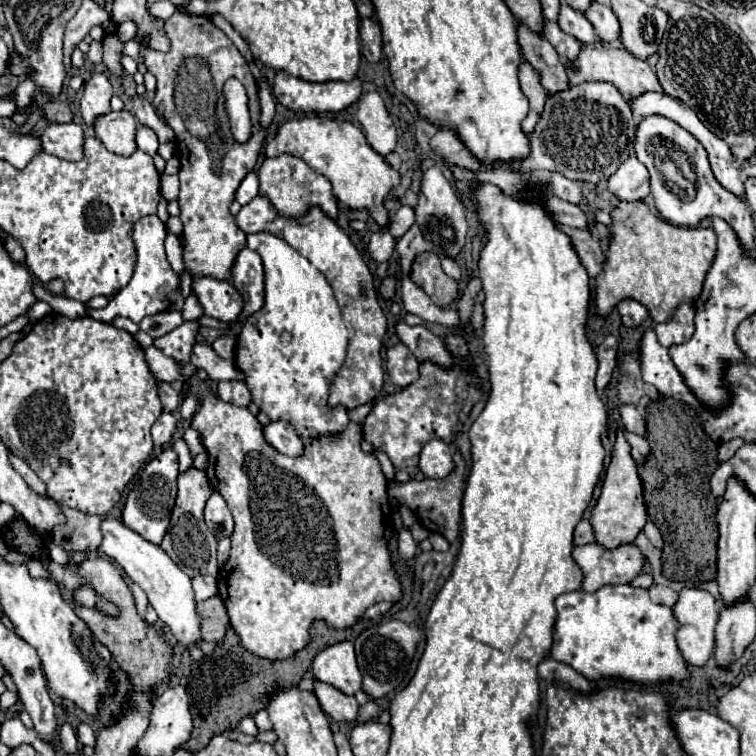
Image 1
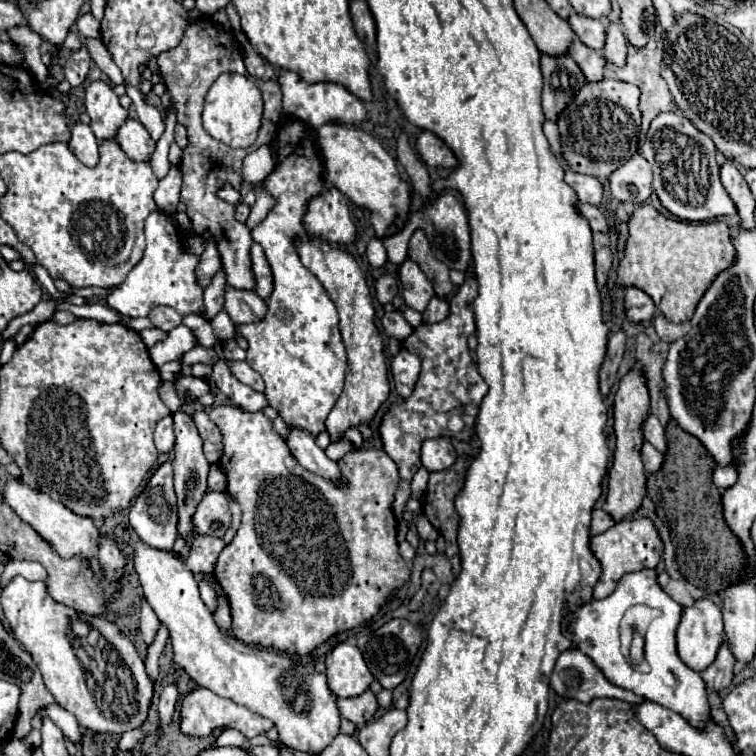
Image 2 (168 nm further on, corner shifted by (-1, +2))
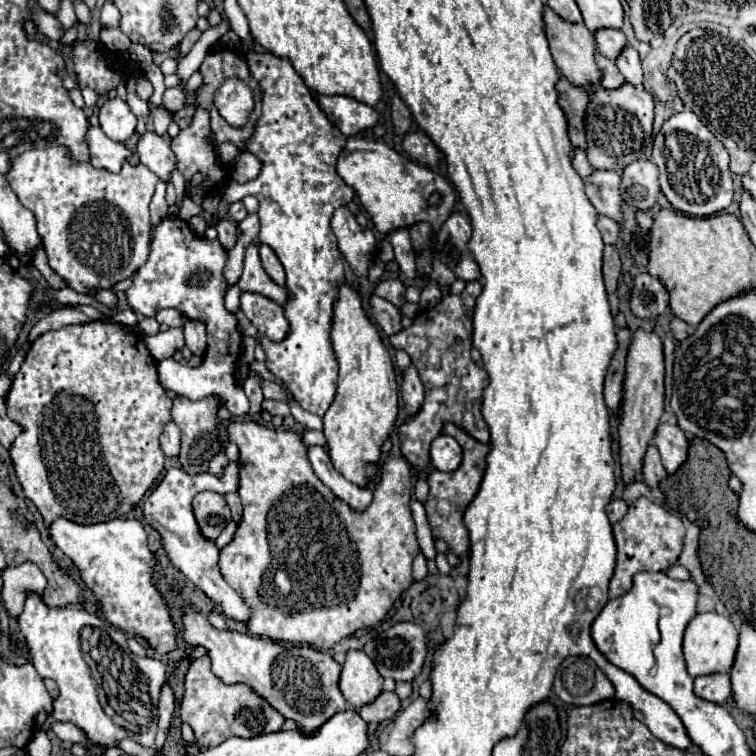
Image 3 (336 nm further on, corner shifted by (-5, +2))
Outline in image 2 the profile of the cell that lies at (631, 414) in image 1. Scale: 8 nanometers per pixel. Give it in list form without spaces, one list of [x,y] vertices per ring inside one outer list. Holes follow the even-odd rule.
[[[648,415],[644,421],[644,439],[650,441],[660,453],[666,453],[666,435],[664,435],[664,425],[658,421],[658,417]]]

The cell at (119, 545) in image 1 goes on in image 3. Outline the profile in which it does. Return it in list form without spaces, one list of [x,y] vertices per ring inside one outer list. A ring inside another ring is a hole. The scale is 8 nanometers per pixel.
[[[196,605],[182,607],[182,641],[188,651],[204,647],[212,663],[212,673],[226,685],[244,683],[258,697],[266,699],[284,719],[298,723],[304,735],[316,733],[332,715],[346,711],[346,699],[338,691],[340,665],[330,653],[316,651],[308,645],[284,647],[272,639],[262,639],[248,633],[218,631],[210,621],[198,611]],[[290,653],[292,653],[292,679],[290,679]]]

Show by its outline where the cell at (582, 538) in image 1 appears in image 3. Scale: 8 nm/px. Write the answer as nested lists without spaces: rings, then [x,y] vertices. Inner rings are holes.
[[[614,499],[614,501],[610,501],[608,503],[608,507],[606,507],[606,513],[608,513],[608,519],[610,519],[610,523],[614,525],[616,521],[620,521],[624,515],[626,515],[626,503],[622,501],[622,499]]]

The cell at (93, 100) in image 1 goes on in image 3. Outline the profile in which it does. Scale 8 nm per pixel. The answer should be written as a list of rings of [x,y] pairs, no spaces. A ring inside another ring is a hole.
[[[120,97],[108,99],[100,107],[100,127],[112,141],[126,141],[136,129],[136,115]]]

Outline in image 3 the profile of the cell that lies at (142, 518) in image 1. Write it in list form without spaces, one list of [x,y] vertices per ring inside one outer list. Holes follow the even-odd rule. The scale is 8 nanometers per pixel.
[[[228,463],[222,471],[220,477],[210,475],[210,473],[202,473],[198,477],[190,477],[186,473],[182,473],[182,469],[168,469],[166,475],[162,477],[160,485],[150,493],[150,497],[144,501],[144,521],[152,527],[152,529],[166,529],[174,535],[160,535],[162,539],[162,547],[168,555],[168,559],[172,561],[172,565],[182,571],[198,589],[202,589],[220,609],[226,617],[232,617],[236,621],[246,621],[248,619],[248,609],[242,601],[242,597],[222,579],[220,567],[218,567],[218,549],[212,541],[206,541],[200,531],[198,531],[198,523],[194,521],[194,513],[192,508],[192,500],[196,493],[200,491],[216,491],[216,493],[228,493],[234,491],[238,483],[238,465],[236,463]]]

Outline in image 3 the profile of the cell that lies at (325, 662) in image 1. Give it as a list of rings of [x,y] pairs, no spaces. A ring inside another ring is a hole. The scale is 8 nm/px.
[[[358,649],[346,653],[340,673],[340,691],[352,709],[368,705],[382,691],[382,677],[372,659]]]

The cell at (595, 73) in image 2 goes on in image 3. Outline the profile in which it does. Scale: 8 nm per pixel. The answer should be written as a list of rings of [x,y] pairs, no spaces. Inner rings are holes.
[[[596,53],[596,65],[598,65],[600,73],[602,73],[600,87],[604,87],[604,89],[616,89],[618,85],[624,83],[622,73],[618,71],[618,67],[614,65],[612,59],[606,59],[606,57],[602,57],[600,53]]]

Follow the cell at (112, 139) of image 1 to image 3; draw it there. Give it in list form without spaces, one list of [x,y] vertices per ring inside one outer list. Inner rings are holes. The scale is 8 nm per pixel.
[[[146,131],[140,135],[136,143],[136,153],[142,165],[146,165],[150,171],[154,171],[160,179],[168,181],[172,169],[176,167],[176,157],[170,149],[170,145],[154,131]]]

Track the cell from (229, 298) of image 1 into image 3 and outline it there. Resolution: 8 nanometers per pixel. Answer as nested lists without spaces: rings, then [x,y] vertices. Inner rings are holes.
[[[242,293],[240,309],[252,321],[252,325],[272,341],[282,341],[286,337],[288,321],[282,307],[276,301],[270,301],[258,293]]]

